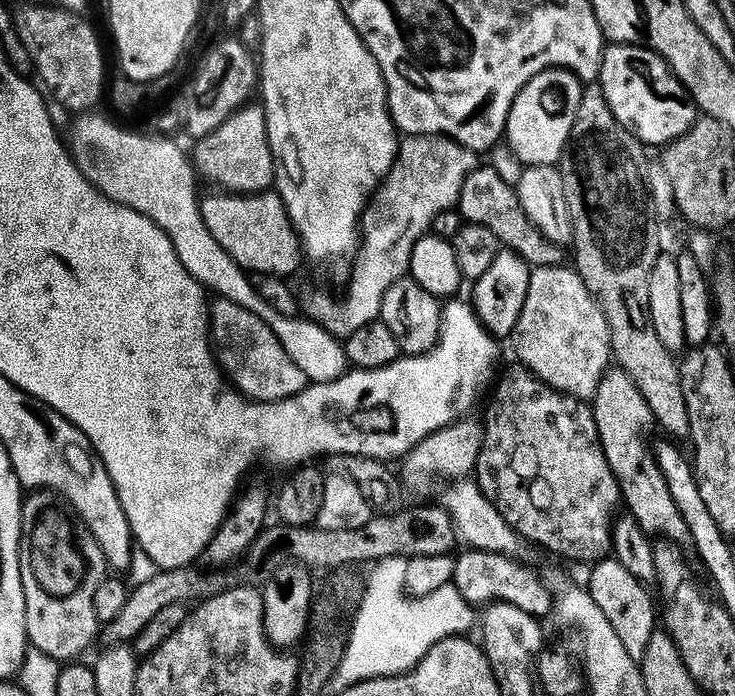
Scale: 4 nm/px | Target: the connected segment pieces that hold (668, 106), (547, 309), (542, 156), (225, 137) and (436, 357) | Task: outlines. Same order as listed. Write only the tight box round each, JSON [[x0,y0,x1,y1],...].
[[598,43,698,146],[510,263,610,398],[506,68,581,165],[190,102,274,194],[266,298,497,466]]

